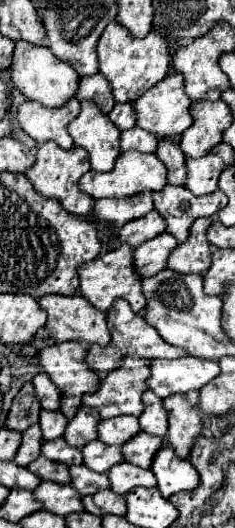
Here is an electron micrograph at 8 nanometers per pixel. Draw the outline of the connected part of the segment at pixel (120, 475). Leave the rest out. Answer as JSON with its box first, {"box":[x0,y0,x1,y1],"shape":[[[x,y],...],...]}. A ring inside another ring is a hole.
{"box":[108,461,156,495],"shape":[[[126,461],[114,465],[108,471],[108,479],[110,479],[110,489],[118,495],[124,495],[134,487],[154,487],[156,485],[154,473],[150,469],[142,469]]]}

